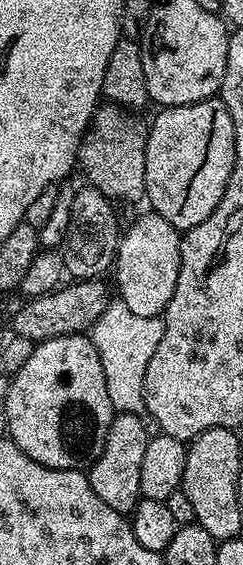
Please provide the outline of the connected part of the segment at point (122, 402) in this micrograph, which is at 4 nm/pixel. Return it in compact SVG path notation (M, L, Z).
M112 302L90 330L92 341L98 350L98 358L102 358L102 374L106 374L106 390L110 394L110 402L116 412L148 416L144 397L146 366L150 366L150 358L154 358L158 342L162 342L163 329L164 322L161 317L142 318L139 314L132 313L130 306Z

